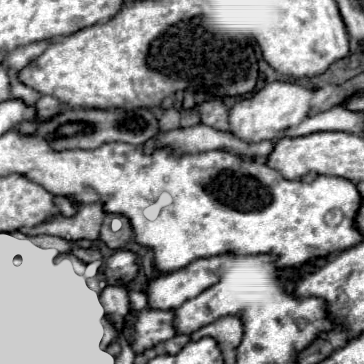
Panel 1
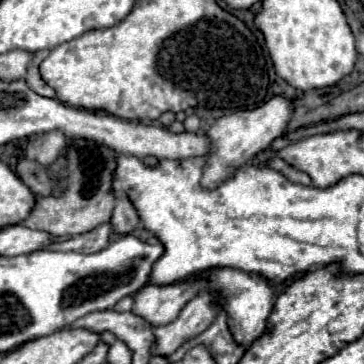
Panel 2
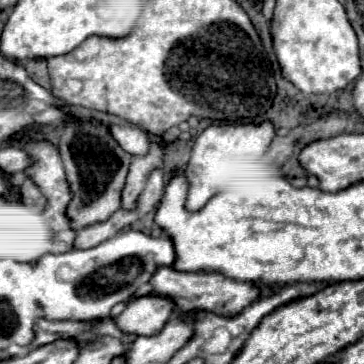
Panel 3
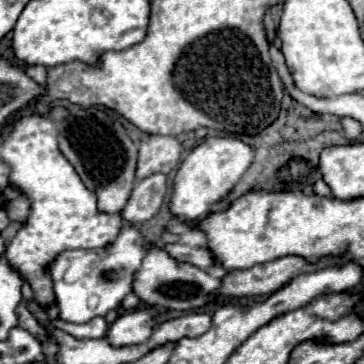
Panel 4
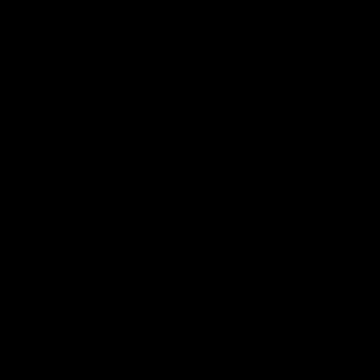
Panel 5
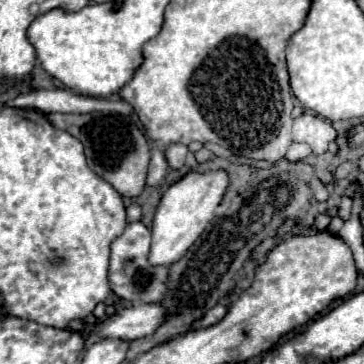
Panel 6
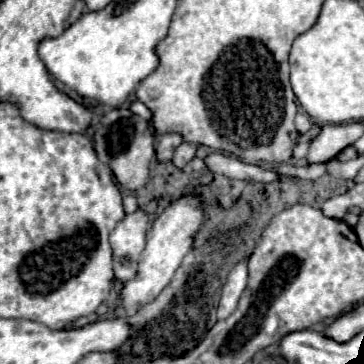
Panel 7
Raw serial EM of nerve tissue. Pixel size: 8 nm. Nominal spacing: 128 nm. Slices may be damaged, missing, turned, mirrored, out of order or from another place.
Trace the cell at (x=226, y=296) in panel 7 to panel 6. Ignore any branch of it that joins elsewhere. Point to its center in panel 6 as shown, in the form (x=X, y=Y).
(x=215, y=315)

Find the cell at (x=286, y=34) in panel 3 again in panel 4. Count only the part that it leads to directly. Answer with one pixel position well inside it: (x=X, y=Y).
(x=320, y=39)

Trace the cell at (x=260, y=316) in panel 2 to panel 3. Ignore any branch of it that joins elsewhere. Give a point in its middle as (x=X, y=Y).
(x=193, y=291)

